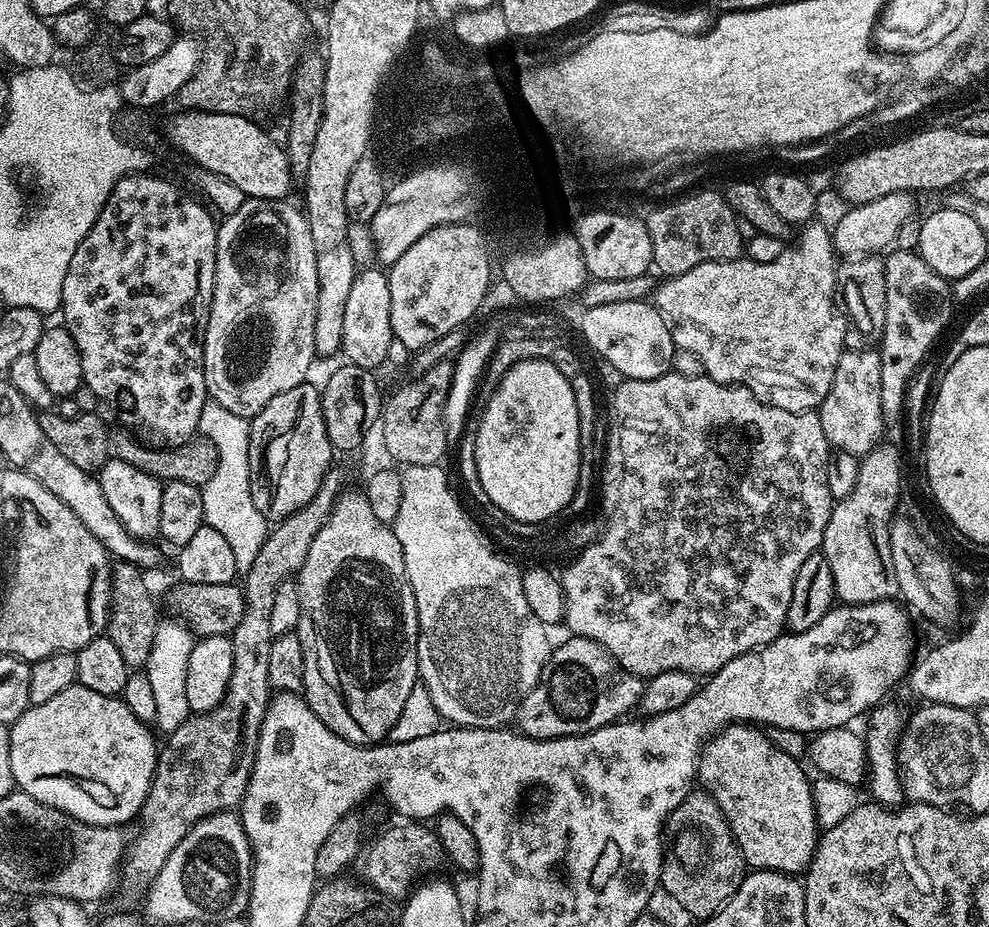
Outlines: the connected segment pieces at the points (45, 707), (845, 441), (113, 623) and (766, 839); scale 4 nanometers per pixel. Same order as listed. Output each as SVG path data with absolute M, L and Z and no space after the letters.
M73 686L64 688L54 698L47 700L45 704L29 707L22 717L24 724L24 741L18 744L18 784L23 795L32 796L38 802L49 804L51 808L62 810L74 818L78 818L87 824L97 824L107 828L120 828L137 819L140 815L140 807L146 802L147 794L151 790L152 776L155 774L158 740L152 737L152 732L147 723L141 721L132 712L128 704L120 696L107 696L98 694L89 688Z
M846 350L838 358L834 382L818 409L822 434L837 453L862 458L885 439L886 417L882 410L882 370L879 351L852 352Z
M120 562L111 573L110 584L91 589L90 605L93 611L111 608L106 632L119 646L119 653L130 668L140 668L146 664L160 619L160 613L154 606L153 598L148 596L146 582L141 576L141 569L136 565Z
M733 722L721 728L700 750L699 783L704 783L701 784L703 791L712 796L722 810L749 869L800 874L812 860L818 839L816 801L800 763L797 757L786 754L777 744L770 743L759 727L748 722Z

